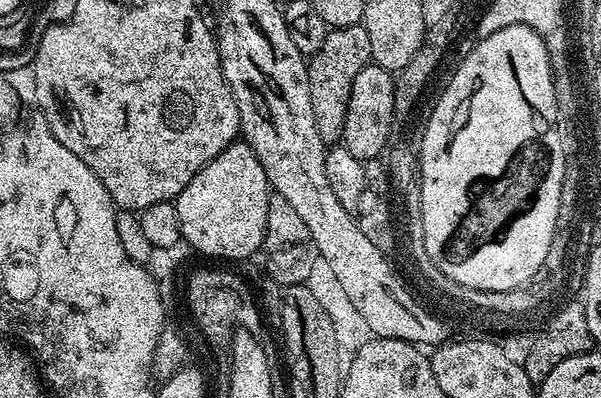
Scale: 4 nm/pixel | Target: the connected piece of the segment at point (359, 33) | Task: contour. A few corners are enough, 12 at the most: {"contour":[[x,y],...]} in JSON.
{"contour":[[363,23],[329,28],[307,58],[314,127],[343,138],[350,87],[371,61]]}

